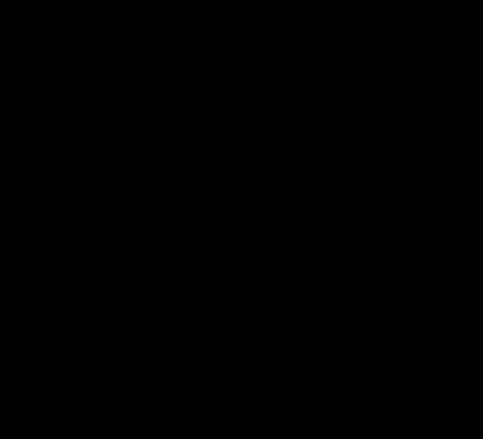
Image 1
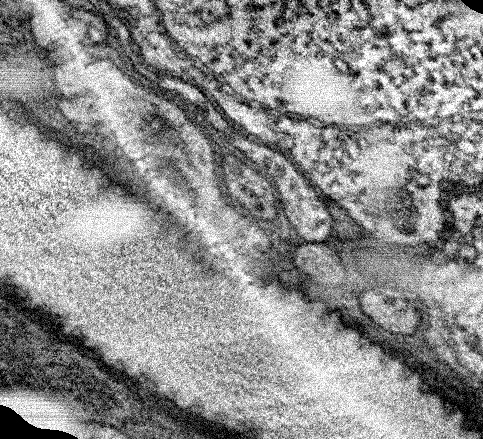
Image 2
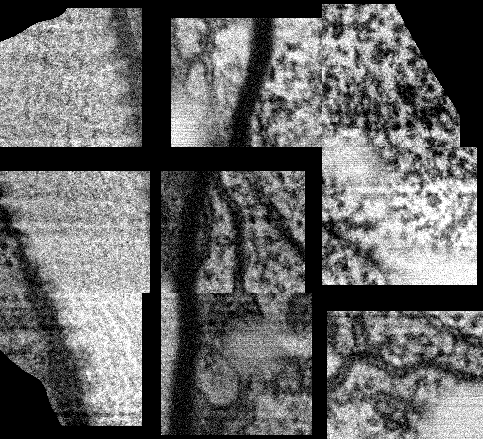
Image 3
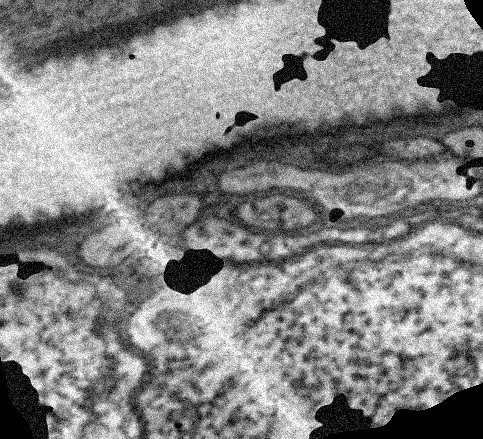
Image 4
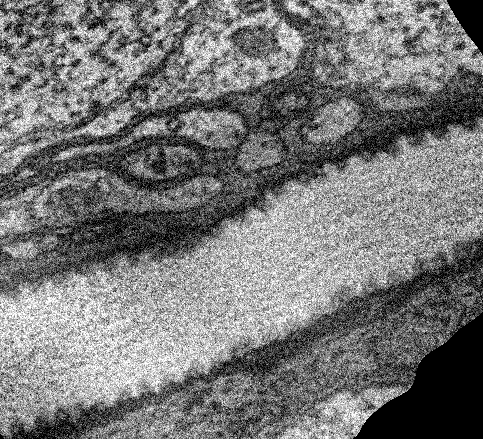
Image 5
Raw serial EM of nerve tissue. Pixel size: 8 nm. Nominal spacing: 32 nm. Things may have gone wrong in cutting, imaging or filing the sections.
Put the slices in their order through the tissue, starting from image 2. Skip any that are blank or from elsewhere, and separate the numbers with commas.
2, 4, 3, 5

